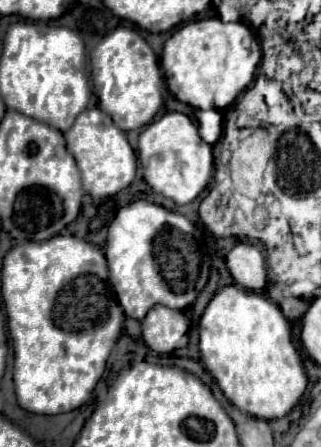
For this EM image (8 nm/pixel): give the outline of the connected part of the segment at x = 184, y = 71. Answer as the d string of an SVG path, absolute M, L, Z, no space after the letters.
M217 17L201 19L179 27L167 41L161 53L169 91L183 103L195 109L229 107L239 93L255 77L255 67L261 61L261 47L253 31L243 23L223 23Z

